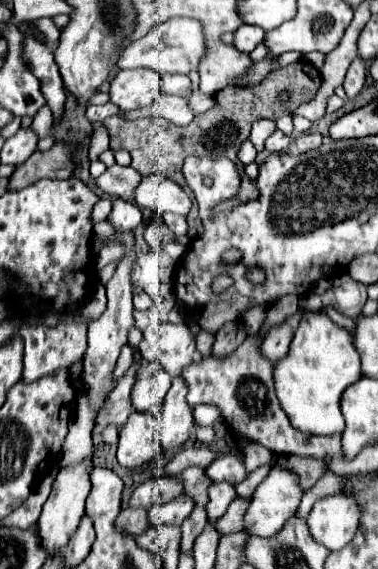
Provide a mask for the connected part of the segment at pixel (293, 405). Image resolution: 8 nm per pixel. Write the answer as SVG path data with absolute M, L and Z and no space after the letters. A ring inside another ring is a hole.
M303 313L289 353L273 363L277 399L283 411L289 415L293 427L313 435L343 433L345 421L339 409L339 399L345 387L361 377L359 355L353 349L351 333L343 327L337 327L325 313Z

